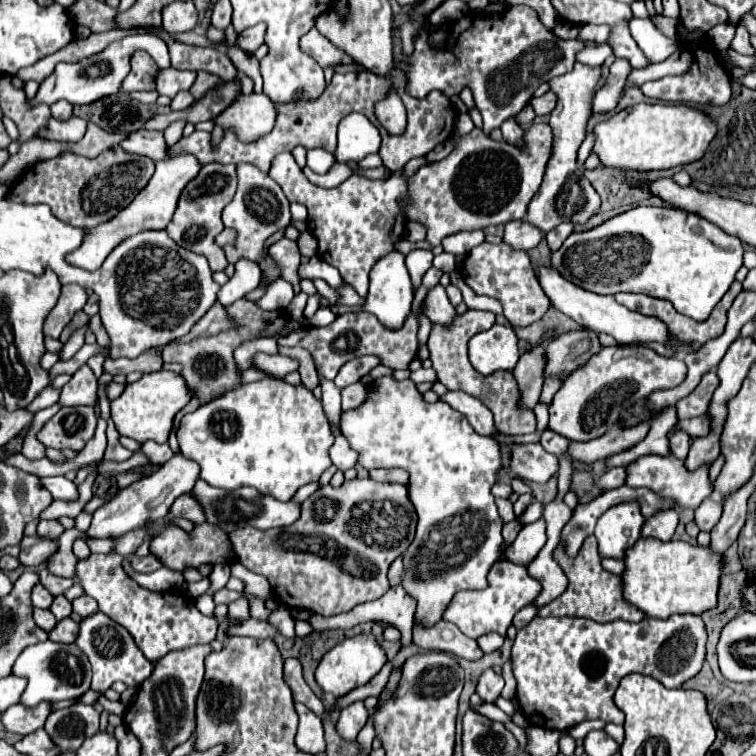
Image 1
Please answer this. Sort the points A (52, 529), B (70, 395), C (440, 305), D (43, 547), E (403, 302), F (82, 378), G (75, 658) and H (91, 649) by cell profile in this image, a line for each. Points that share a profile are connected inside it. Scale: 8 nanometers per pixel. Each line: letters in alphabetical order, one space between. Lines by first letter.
A
B F
C
D
E
G
H

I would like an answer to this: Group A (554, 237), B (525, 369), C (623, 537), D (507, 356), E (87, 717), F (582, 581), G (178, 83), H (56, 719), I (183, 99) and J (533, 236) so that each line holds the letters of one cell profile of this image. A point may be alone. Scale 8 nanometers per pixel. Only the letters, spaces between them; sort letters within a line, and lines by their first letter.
A
B
C
D
E H
F
G
I
J

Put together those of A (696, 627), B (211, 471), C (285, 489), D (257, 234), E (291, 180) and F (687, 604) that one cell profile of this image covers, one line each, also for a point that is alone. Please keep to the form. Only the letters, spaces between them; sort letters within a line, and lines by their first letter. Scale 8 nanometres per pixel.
A
B C
D
E
F

